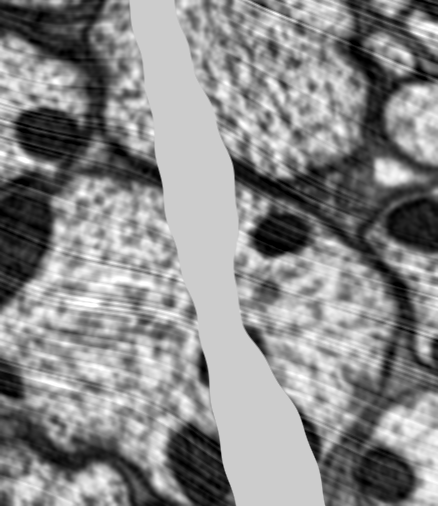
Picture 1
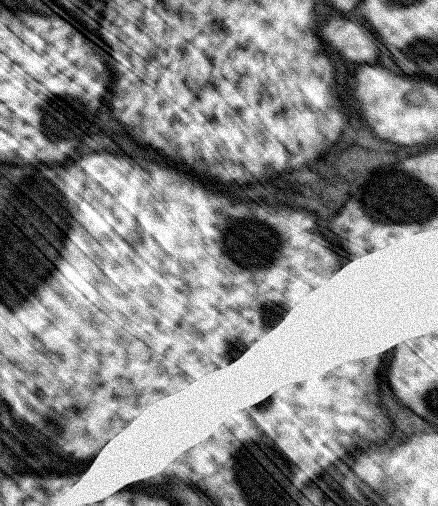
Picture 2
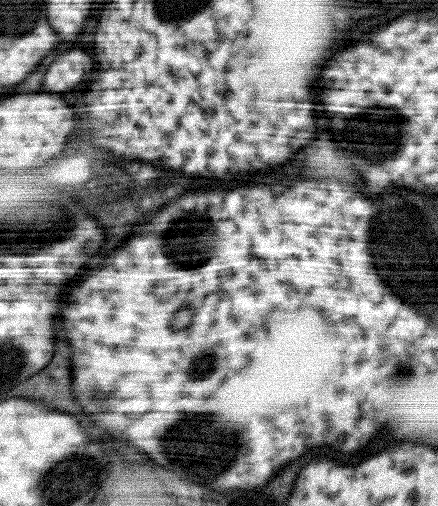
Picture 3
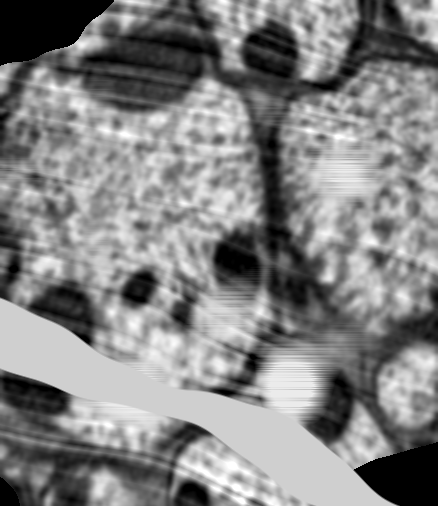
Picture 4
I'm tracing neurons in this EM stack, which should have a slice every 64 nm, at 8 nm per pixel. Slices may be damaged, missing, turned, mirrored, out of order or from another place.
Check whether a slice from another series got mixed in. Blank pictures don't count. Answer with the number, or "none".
none

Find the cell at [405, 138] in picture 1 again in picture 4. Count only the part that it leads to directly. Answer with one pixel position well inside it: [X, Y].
[406, 390]

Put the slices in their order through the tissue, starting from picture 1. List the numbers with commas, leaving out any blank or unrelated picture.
1, 3, 4, 2

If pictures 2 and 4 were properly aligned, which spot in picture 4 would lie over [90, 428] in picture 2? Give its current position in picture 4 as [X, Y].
[19, 194]

